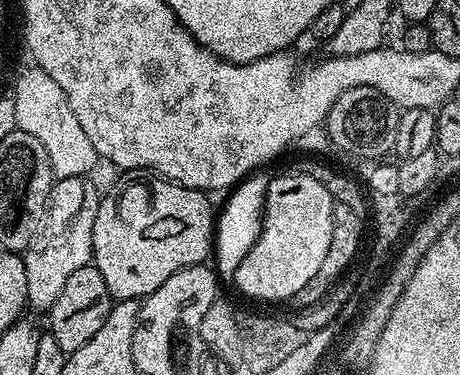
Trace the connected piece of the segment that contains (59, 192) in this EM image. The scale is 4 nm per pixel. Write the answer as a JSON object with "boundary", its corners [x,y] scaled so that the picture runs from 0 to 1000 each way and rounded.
{"boundary":[[[163,469],[141,480],[124,477],[113,493],[104,531],[104,560],[96,571],[96,600],[74,645],[50,675],[57,709],[57,784],[61,821],[93,835],[126,805],[135,763],[152,744],[152,731],[178,709],[202,701],[200,637],[204,635],[204,581],[213,581],[220,515],[198,491],[198,477]]]}

